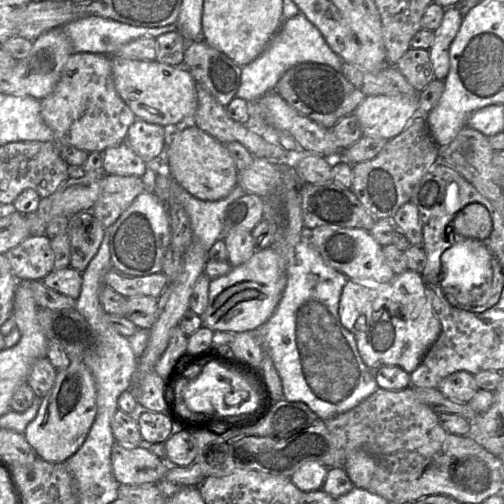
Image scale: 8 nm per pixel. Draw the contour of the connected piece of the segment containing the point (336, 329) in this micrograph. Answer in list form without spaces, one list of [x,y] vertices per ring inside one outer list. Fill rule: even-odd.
[[[306,230],[305,236],[295,247],[295,256],[292,259],[292,263],[287,267],[287,284],[275,312],[268,319],[268,321],[259,328],[245,332],[251,332],[251,335],[253,335],[261,345],[263,352],[271,357],[281,379],[284,395],[283,400],[287,400],[289,402],[303,402],[320,418],[327,420],[338,414],[353,409],[370,395],[372,395],[378,389],[378,384],[376,381],[376,371],[378,369],[371,369],[363,362],[357,349],[354,335],[342,325],[340,320],[339,303],[343,287],[346,285],[348,278],[343,273],[337,271],[324,261],[320,253],[309,242],[309,236],[307,232],[308,231]]]

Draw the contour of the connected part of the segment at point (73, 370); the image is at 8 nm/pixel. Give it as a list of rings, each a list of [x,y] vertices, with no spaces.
[[[71,359],[70,365],[57,372],[55,384],[49,393],[41,400],[37,416],[31,421],[24,436],[32,446],[37,456],[53,463],[67,461],[73,456],[86,440],[97,413],[96,385],[94,378],[81,359]]]

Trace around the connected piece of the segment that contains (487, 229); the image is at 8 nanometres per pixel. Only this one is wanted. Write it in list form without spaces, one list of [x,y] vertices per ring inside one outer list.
[[[471,203],[462,209],[452,222],[453,231],[466,238],[487,239],[493,229],[489,211],[480,203]]]

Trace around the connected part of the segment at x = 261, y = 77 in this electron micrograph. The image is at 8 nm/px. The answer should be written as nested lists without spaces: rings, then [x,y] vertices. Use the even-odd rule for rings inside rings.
[[[299,13],[284,20],[264,51],[252,62],[241,67],[240,85],[235,97],[247,102],[258,100],[276,88],[277,82],[287,70],[304,62],[324,64],[339,72],[343,64],[342,59],[329,47],[320,31]]]

